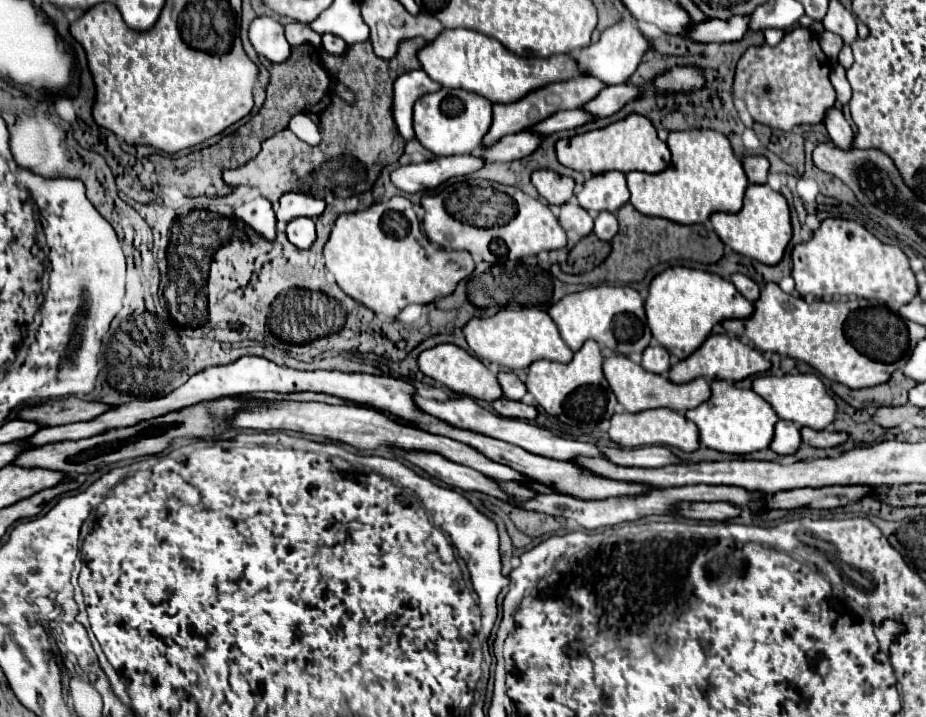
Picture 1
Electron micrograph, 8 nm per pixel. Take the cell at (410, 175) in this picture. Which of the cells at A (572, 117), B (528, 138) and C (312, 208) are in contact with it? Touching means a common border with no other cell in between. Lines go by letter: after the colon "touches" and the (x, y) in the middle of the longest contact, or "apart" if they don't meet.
A: apart
B: touches (481, 158)
C: apart

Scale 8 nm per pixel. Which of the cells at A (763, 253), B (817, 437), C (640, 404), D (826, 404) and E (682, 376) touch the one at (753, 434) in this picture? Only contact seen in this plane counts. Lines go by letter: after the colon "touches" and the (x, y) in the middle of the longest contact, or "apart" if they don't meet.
A: apart
B: apart
C: touches (704, 401)
D: touches (767, 402)
E: touches (723, 379)

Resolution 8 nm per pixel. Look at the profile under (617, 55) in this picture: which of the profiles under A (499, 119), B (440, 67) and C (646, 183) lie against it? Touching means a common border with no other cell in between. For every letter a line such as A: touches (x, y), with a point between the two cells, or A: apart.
A: touches (597, 79)
B: touches (579, 66)
C: apart

